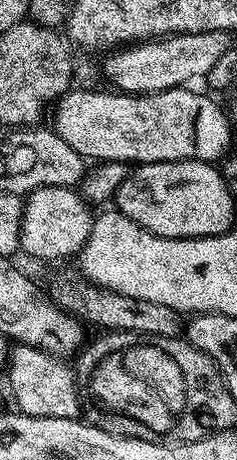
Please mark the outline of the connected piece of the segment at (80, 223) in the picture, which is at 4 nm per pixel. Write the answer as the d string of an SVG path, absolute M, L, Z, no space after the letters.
M40 187L25 194L22 206L22 226L20 227L20 249L30 257L39 257L42 261L56 261L60 257L73 258L78 250L84 247L88 235L94 226L95 210L90 210L85 197L73 188Z

